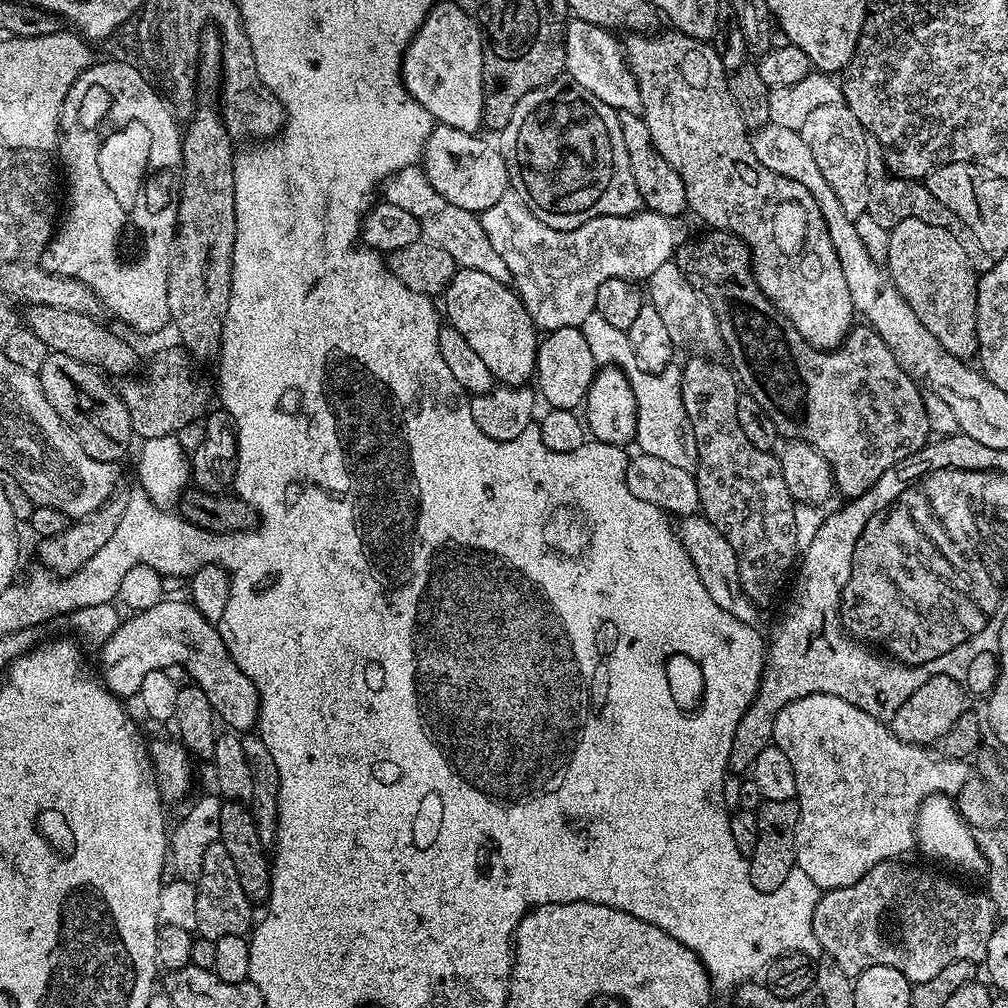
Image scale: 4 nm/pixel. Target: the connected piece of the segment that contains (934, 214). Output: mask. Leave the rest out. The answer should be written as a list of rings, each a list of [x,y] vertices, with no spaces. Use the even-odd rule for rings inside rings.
[[[876,137],[866,140],[866,176],[867,176],[867,210],[866,215],[880,223],[883,229],[891,231],[894,226],[904,222],[906,218],[918,218],[919,221],[929,223],[930,226],[940,226],[950,230],[962,245],[962,250],[970,258],[970,266],[978,274],[992,269],[994,257],[982,247],[982,242],[974,236],[974,232],[952,211],[947,210],[934,194],[930,193],[927,185],[921,181],[902,179],[893,176],[885,164],[885,151]]]

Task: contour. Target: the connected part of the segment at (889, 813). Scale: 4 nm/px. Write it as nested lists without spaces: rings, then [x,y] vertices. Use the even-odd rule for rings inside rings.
[[[810,694],[782,706],[778,715],[772,717],[772,744],[790,758],[794,769],[794,799],[800,807],[796,867],[806,870],[806,878],[811,878],[822,890],[850,886],[884,860],[903,857],[903,852],[914,848],[916,819],[920,807],[931,796],[953,797],[961,816],[973,829],[991,830],[1001,823],[993,789],[980,779],[971,763],[963,759],[935,760],[927,747],[902,742],[885,721],[876,720],[842,698]]]

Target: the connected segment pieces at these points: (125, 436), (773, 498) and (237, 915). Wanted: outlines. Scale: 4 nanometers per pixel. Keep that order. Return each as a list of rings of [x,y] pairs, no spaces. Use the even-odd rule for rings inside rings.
[[[49,352],[38,375],[40,388],[46,394],[46,402],[58,410],[64,423],[75,432],[86,454],[111,464],[123,461],[123,456],[134,441],[132,419],[119,391],[108,385],[109,377],[99,368],[91,368],[74,358],[66,358],[66,354],[61,352]]]
[[[716,358],[688,360],[681,367],[682,406],[688,415],[694,441],[698,446],[698,458],[694,475],[698,486],[700,512],[734,546],[738,558],[740,581],[745,594],[757,606],[768,604],[780,592],[784,579],[793,571],[798,560],[795,538],[794,512],[797,501],[786,490],[786,478],[782,478],[782,466],[772,452],[763,452],[746,438],[742,426],[738,426],[738,398],[742,395],[733,369],[727,363],[719,364]]]
[[[215,843],[207,847],[202,859],[201,876],[195,880],[198,898],[198,922],[196,932],[205,940],[217,940],[227,936],[244,936],[253,927],[253,901],[248,899],[242,882],[238,882],[238,870],[234,870],[234,861],[226,854],[226,846]]]

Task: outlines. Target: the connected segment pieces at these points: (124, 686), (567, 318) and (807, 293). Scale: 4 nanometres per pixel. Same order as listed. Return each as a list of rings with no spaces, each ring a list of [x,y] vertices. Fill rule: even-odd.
[[[165,598],[150,606],[150,610],[131,613],[127,618],[121,619],[117,630],[111,634],[108,641],[99,645],[98,650],[100,650],[101,672],[99,675],[102,677],[104,687],[115,696],[135,697],[142,686],[142,678],[146,678],[150,670],[164,670],[166,666],[186,666],[186,670],[190,670],[193,685],[206,692],[210,707],[221,721],[224,719],[228,723],[225,725],[231,726],[240,734],[257,727],[260,718],[260,695],[254,682],[250,682],[250,678],[242,674],[238,662],[234,662],[234,658],[231,657],[230,650],[226,650],[226,642],[220,636],[219,627],[202,618],[202,614],[198,614],[196,607],[187,599]]]
[[[509,190],[505,196],[498,198],[490,210],[479,213],[482,230],[490,238],[490,246],[498,250],[498,258],[506,262],[506,270],[514,281],[514,291],[526,306],[530,318],[541,333],[547,334],[563,328],[579,328],[589,314],[596,311],[598,286],[606,278],[622,278],[633,282],[647,281],[658,266],[669,263],[678,247],[678,239],[672,233],[673,221],[669,217],[641,210],[629,216],[599,216],[574,230],[554,230],[546,222],[538,222],[534,214]]]
[[[667,31],[662,33],[661,36],[656,36],[657,34],[628,34],[622,40],[624,58],[628,61],[628,66],[638,82],[640,112],[650,130],[650,138],[654,142],[658,154],[662,154],[662,158],[666,158],[666,162],[670,162],[670,166],[674,170],[678,170],[678,178],[682,178],[682,186],[686,186],[686,198],[688,199],[690,212],[693,212],[696,216],[701,216],[708,223],[705,225],[709,229],[732,232],[747,246],[748,253],[752,255],[752,273],[762,290],[762,294],[766,294],[766,298],[770,298],[773,306],[792,323],[794,330],[798,330],[798,334],[802,334],[802,338],[806,338],[806,342],[810,342],[815,348],[825,350],[837,348],[848,337],[848,333],[852,331],[854,327],[852,319],[857,319],[858,313],[850,296],[850,286],[846,284],[846,274],[842,274],[842,266],[838,262],[834,242],[830,242],[830,230],[828,229],[828,223],[822,216],[822,210],[818,208],[810,194],[810,190],[806,190],[806,186],[802,186],[782,174],[774,174],[774,170],[766,170],[766,166],[762,166],[762,162],[758,162],[758,158],[754,155],[752,149],[750,129],[744,123],[734,98],[730,98],[730,90],[728,89],[729,73],[724,71],[722,62],[716,51],[712,49],[711,43],[707,40],[695,40],[692,36],[686,35],[685,32]]]

